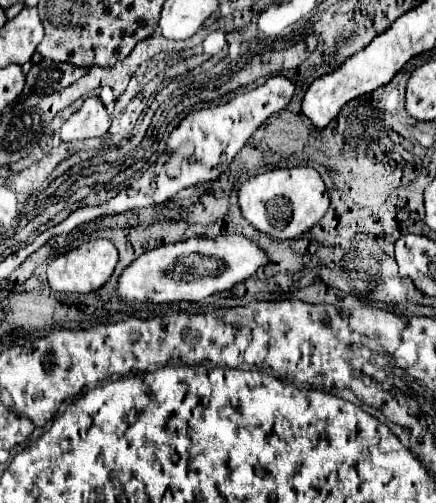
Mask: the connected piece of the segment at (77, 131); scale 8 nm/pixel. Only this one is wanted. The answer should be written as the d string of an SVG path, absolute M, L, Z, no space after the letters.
M95 97L87 99L83 107L71 115L61 127L61 141L79 141L91 137L103 137L111 127L111 117L107 115L103 103Z

